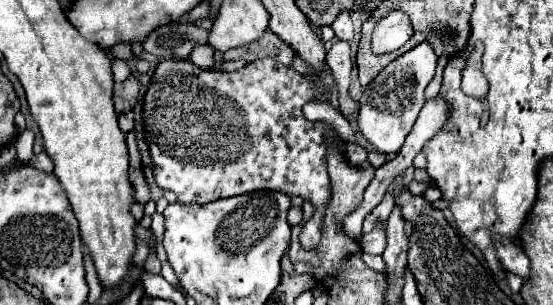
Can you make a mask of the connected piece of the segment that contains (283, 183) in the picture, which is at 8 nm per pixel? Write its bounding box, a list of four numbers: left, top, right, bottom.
[143,58,331,250]

